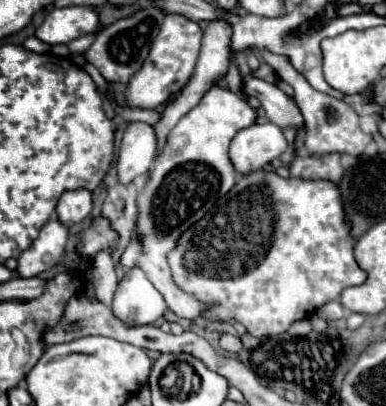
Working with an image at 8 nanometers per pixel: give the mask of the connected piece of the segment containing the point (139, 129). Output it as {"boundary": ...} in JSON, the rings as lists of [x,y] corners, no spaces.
{"boundary":[[[131,122],[125,128],[119,158],[115,164],[119,182],[127,184],[147,174],[155,160],[155,152],[157,152],[157,138],[153,128],[145,122]]]}

